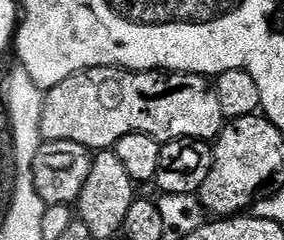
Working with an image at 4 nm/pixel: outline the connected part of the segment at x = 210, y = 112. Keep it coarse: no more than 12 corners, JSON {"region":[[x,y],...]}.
{"region":[[85,69],[45,90],[43,141],[213,142],[200,73]]}

